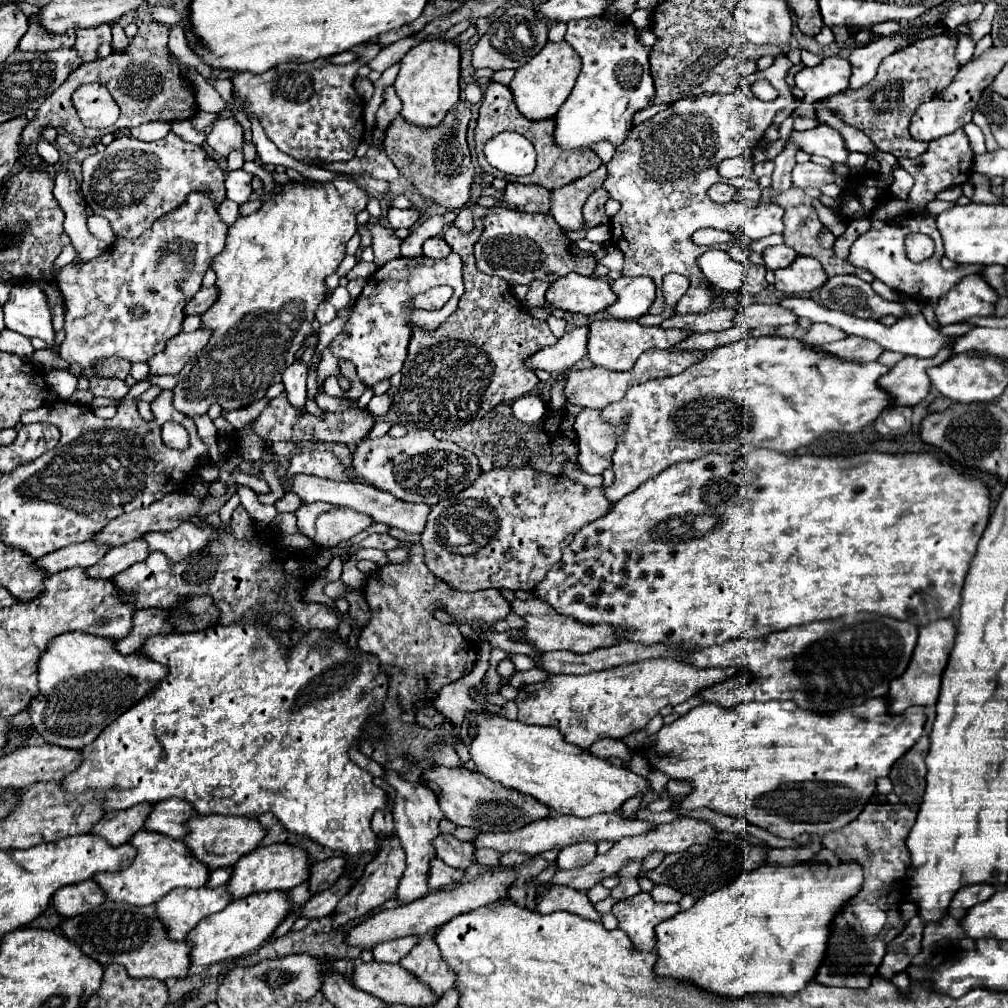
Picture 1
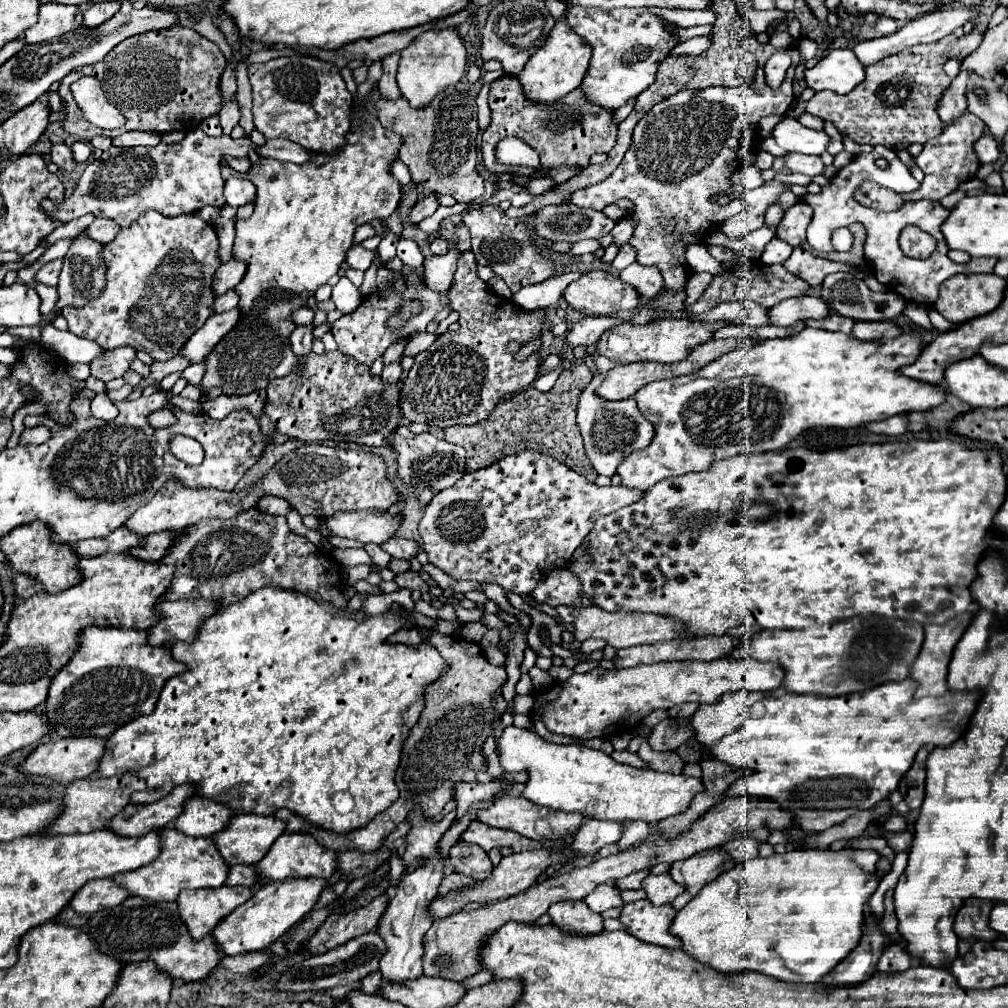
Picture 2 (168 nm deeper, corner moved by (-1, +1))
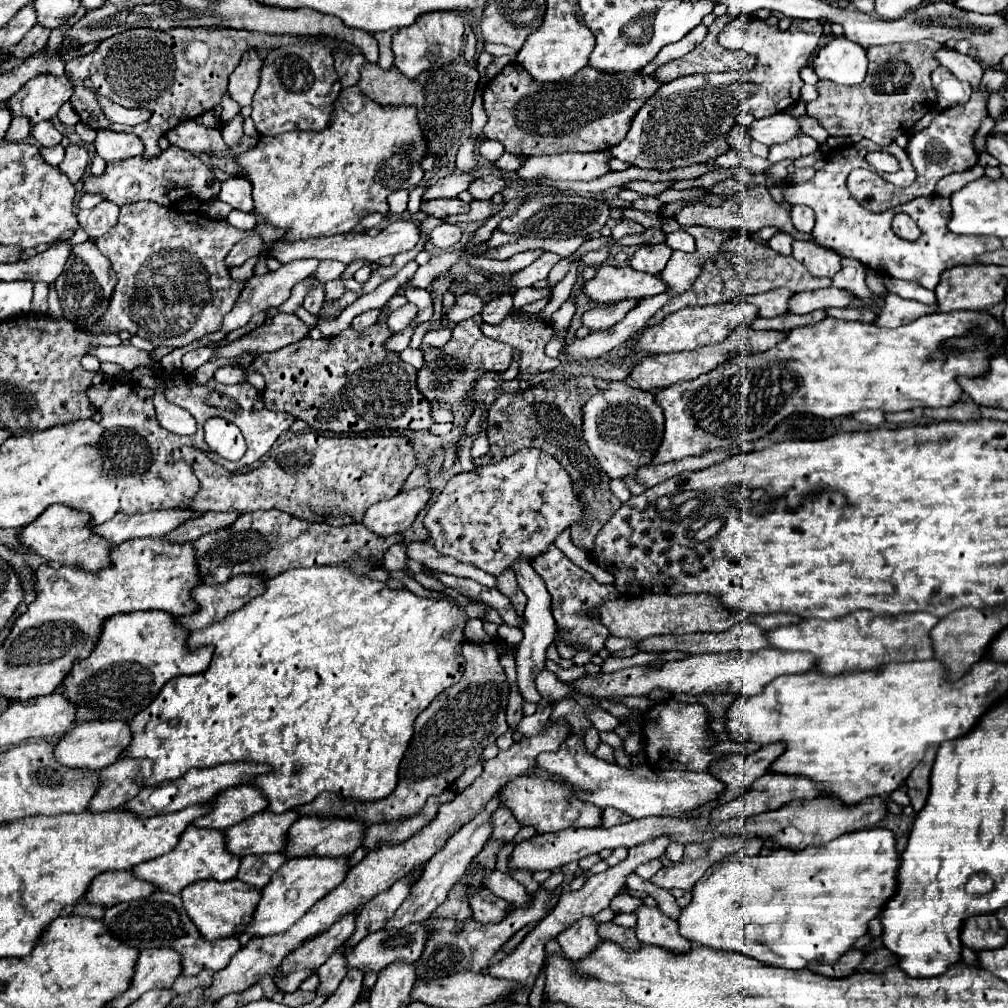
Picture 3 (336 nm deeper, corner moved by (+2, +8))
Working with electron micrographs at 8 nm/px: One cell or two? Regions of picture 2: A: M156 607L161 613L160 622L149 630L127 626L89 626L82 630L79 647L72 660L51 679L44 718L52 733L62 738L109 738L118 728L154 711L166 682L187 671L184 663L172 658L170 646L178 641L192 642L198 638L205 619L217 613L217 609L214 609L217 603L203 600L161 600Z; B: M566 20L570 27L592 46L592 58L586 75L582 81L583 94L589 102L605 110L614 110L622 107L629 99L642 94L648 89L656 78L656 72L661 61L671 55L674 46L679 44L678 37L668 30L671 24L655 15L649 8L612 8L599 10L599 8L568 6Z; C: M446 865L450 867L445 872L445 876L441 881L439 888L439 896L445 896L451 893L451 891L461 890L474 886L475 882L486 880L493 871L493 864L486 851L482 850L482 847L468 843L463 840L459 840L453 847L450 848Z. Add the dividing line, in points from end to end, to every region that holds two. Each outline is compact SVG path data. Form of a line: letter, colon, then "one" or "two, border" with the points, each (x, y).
A: two, border (148, 630), (147, 639), (152, 645), (165, 643), (169, 646)
B: one
C: two, border (450, 868), (466, 874), (474, 882)

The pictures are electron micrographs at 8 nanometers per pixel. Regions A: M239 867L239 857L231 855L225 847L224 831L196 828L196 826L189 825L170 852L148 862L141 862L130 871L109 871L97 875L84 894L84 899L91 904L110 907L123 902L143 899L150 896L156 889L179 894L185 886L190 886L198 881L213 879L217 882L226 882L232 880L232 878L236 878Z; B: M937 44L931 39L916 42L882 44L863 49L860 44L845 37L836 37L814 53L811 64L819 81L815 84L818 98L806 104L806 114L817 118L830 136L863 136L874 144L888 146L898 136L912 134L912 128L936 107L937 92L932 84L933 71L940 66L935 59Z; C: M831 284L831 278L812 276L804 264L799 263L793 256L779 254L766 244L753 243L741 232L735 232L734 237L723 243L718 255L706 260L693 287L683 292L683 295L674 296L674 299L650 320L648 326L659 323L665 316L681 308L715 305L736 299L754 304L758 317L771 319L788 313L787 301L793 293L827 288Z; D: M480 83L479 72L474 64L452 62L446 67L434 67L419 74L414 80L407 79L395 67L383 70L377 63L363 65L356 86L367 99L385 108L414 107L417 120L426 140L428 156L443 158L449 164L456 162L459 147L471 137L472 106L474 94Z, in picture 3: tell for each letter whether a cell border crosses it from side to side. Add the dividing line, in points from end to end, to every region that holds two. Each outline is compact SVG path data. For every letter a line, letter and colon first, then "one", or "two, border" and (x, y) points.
A: two, border (130, 870), (137, 877), (148, 881), (156, 888)
B: two, border (866, 49), (867, 70), (858, 83), (849, 85), (829, 79), (819, 80)
C: two, border (794, 292), (784, 286), (780, 286), (761, 293), (743, 294), (737, 298)
D: one

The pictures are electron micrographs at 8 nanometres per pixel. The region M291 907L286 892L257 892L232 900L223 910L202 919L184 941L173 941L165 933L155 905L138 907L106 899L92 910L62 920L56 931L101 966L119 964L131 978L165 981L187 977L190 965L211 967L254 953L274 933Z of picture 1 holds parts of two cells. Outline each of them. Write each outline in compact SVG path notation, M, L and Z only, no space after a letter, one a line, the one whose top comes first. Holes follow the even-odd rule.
M281 891L257 892L251 896L246 896L246 898L232 900L223 910L202 919L184 938L184 942L188 942L191 946L190 965L211 967L212 964L222 964L225 961L232 962L234 958L245 957L254 953L274 933L274 930L288 915L291 907L293 905L286 892Z
M106 899L106 902L92 910L62 920L56 931L101 966L119 964L125 967L131 978L165 981L188 976L191 946L188 942L168 938L164 924L161 924L156 914L155 905L138 907Z

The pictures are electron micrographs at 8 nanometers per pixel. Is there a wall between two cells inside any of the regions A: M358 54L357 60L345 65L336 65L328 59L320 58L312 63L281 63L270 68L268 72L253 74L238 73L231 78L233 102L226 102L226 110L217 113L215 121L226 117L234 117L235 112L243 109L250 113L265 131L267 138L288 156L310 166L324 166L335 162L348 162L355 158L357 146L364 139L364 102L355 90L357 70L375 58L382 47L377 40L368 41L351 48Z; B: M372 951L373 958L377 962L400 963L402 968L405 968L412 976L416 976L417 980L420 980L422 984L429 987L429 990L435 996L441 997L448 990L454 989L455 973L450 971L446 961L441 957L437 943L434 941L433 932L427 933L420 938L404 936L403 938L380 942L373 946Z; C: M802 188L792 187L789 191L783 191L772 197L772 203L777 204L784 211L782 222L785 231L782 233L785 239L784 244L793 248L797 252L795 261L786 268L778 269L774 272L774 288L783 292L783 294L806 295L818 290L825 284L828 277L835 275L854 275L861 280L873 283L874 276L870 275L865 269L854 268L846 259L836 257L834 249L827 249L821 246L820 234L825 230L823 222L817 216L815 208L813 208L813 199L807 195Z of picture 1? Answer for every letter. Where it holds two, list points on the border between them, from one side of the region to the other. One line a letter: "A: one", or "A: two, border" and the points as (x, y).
A: one
B: two, border (419, 938), (409, 950), (400, 962)
C: two, border (798, 255), (809, 255), (816, 259), (827, 277)

